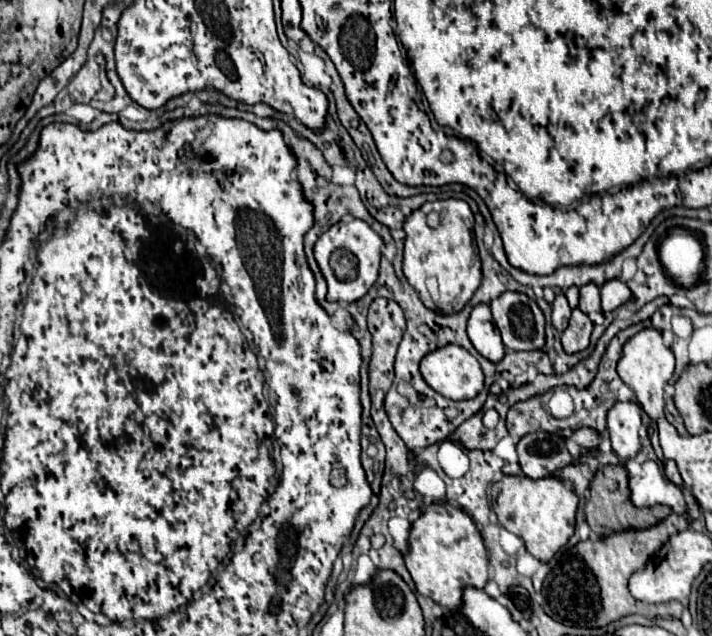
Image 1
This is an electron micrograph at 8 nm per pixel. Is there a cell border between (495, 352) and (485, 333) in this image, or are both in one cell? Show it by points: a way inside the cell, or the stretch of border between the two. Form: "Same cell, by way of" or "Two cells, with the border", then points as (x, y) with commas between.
Same cell, by way of (490, 343)

